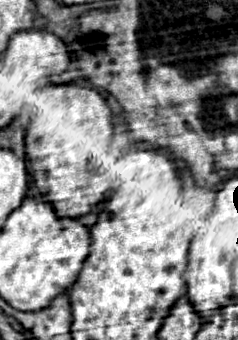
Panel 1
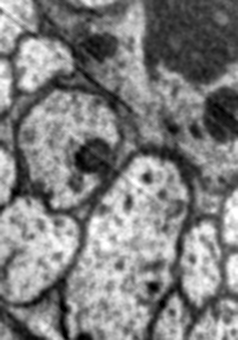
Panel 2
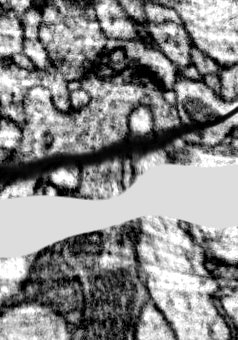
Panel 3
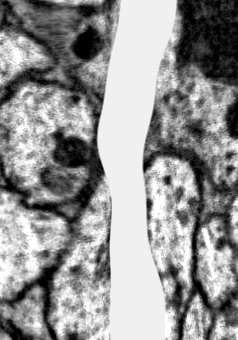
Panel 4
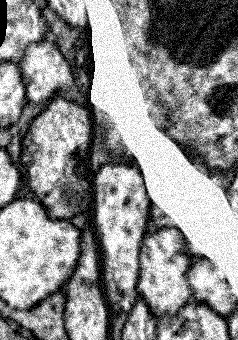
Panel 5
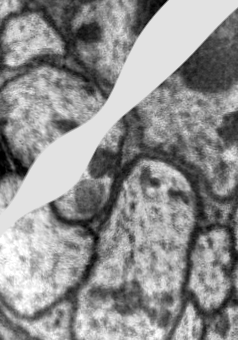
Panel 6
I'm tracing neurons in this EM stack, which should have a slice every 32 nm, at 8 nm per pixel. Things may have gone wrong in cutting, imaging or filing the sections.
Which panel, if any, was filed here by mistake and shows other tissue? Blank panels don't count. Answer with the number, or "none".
3

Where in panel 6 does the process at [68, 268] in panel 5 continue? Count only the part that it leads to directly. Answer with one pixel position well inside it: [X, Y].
[33, 254]

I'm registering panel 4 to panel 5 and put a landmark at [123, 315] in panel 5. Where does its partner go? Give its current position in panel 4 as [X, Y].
[183, 306]

